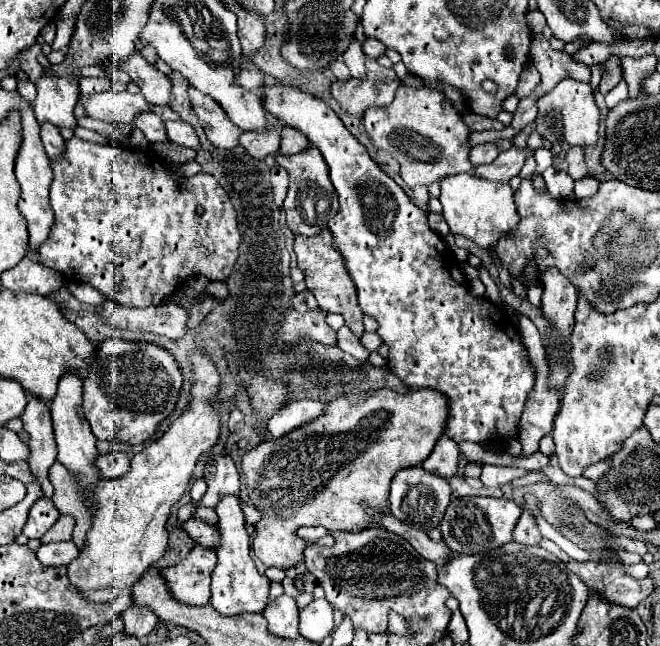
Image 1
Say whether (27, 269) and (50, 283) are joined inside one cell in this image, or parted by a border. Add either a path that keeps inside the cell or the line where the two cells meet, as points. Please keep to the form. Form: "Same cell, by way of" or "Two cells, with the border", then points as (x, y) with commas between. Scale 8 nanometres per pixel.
Same cell, by way of (39, 281)

